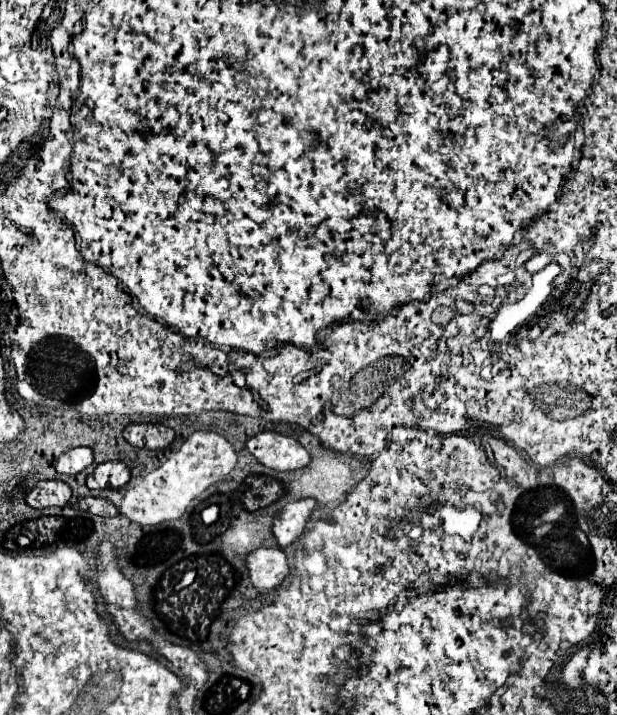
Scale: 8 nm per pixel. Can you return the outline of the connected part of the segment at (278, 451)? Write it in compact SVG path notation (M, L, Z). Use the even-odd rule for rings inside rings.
M263 431L251 437L245 447L261 465L275 471L303 469L311 461L311 455L299 447L299 441L271 431Z

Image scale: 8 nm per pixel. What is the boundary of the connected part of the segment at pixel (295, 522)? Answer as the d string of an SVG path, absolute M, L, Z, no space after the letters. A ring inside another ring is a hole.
M299 499L299 501L287 503L279 511L279 517L273 519L273 527L271 527L271 533L277 539L279 547L291 545L305 531L305 523L313 507L315 507L313 499Z

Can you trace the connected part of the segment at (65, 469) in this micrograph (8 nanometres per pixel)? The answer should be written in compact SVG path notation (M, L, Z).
M75 447L65 451L55 465L57 473L65 473L65 475L77 475L81 473L85 467L89 467L93 463L93 451L89 447Z

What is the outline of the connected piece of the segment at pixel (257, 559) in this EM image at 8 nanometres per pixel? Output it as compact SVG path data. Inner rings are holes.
M279 547L271 549L257 549L247 555L245 559L249 569L249 579L255 589L273 589L277 587L287 575L287 557Z

